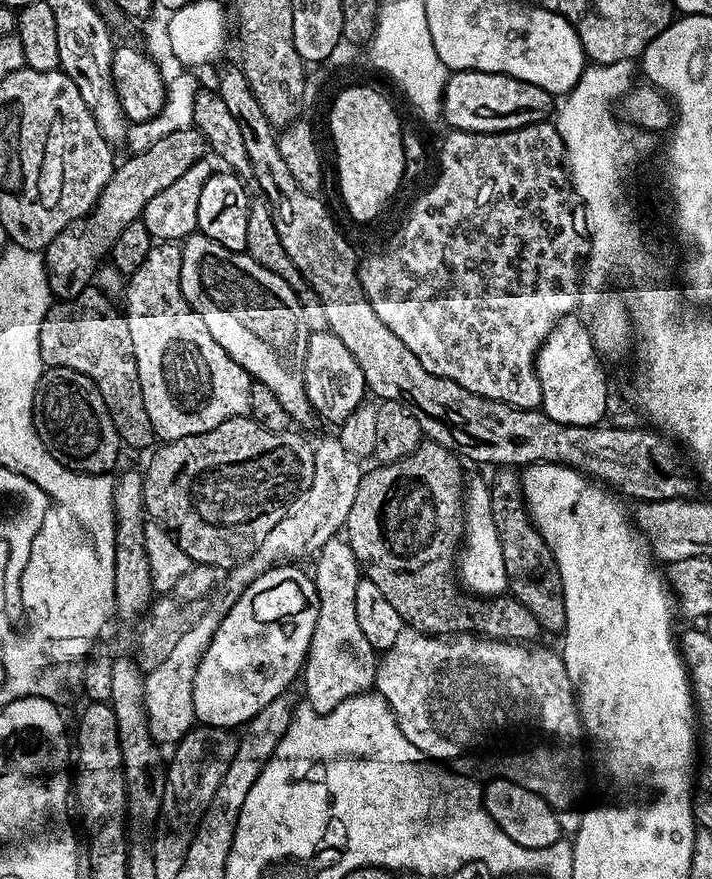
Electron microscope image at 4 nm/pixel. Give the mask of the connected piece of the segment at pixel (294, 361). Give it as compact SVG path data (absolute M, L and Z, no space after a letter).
M193 234L183 241L180 253L182 294L198 318L206 322L214 342L245 368L255 383L270 386L293 421L300 422L313 409L304 389L310 325L299 296L247 251L231 252L210 238Z

